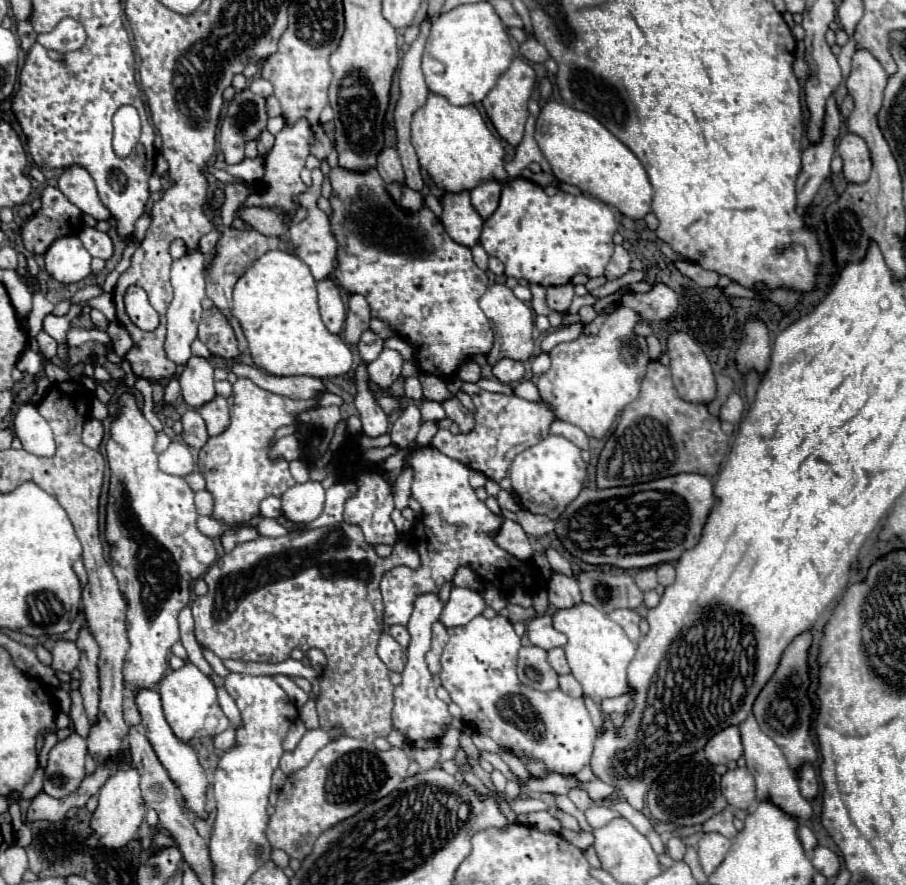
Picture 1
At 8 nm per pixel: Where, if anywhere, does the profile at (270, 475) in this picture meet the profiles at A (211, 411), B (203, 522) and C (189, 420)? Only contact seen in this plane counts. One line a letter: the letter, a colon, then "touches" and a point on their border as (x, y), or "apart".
A: touches (229, 420)
B: touches (220, 521)
C: touches (202, 445)

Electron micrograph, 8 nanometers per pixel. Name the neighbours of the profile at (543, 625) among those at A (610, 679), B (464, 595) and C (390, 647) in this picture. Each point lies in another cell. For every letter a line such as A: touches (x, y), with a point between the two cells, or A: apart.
A: touches (558, 629)
B: apart
C: apart

